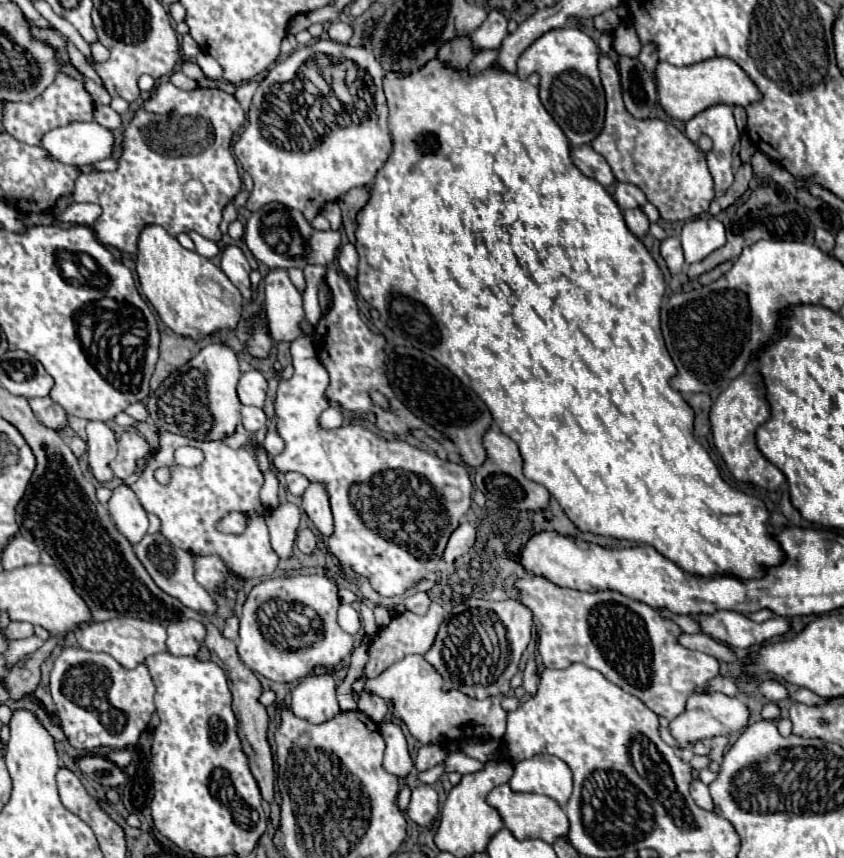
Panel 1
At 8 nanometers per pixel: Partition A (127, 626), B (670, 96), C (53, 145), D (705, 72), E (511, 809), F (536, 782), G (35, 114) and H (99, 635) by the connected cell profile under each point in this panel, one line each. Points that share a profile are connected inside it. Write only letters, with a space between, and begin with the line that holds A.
A H
B D
C
E
F
G

